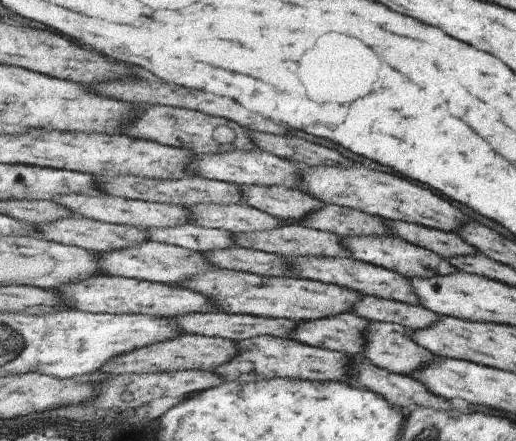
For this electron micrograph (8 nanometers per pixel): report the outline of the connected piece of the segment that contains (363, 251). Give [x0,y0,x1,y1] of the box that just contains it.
[343,235,458,279]

